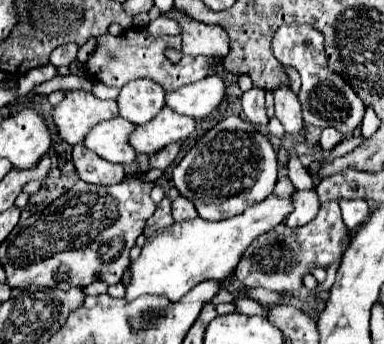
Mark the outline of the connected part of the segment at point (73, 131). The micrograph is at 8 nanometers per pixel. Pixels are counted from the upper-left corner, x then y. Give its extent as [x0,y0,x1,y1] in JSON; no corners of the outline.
[53,90,119,146]

